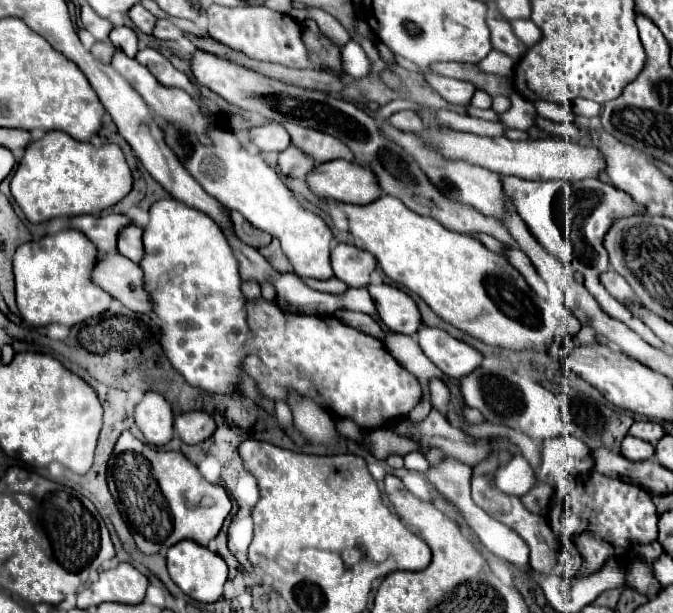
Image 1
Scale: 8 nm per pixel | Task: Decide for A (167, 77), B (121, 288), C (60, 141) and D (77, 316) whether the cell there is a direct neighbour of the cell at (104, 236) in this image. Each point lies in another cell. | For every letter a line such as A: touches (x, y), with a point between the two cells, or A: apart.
A: apart
B: touches (108, 252)
C: touches (83, 214)
D: touches (85, 236)

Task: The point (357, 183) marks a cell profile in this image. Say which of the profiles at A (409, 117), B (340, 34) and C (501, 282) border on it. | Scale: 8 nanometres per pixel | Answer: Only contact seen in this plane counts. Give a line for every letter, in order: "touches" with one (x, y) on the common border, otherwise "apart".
A: apart
B: apart
C: touches (362, 204)

